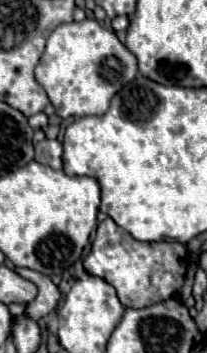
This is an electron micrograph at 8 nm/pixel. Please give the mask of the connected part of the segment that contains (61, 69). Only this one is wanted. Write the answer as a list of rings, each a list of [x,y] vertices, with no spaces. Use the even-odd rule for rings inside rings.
[[[89,18],[83,22],[69,22],[69,24],[57,26],[51,32],[51,36],[47,38],[45,54],[35,68],[35,80],[43,86],[43,90],[47,92],[47,96],[55,108],[55,114],[59,114],[61,118],[105,114],[111,98],[127,82],[131,82],[135,78],[135,74],[137,74],[137,58],[119,42],[115,32],[105,30],[97,20],[89,20]]]

